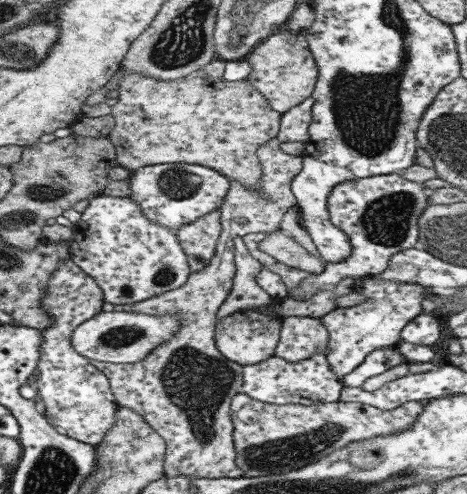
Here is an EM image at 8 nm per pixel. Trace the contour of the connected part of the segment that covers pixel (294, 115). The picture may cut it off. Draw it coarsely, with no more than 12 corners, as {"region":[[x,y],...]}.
{"region":[[309,96],[286,112],[276,137],[306,142],[315,100]]}

